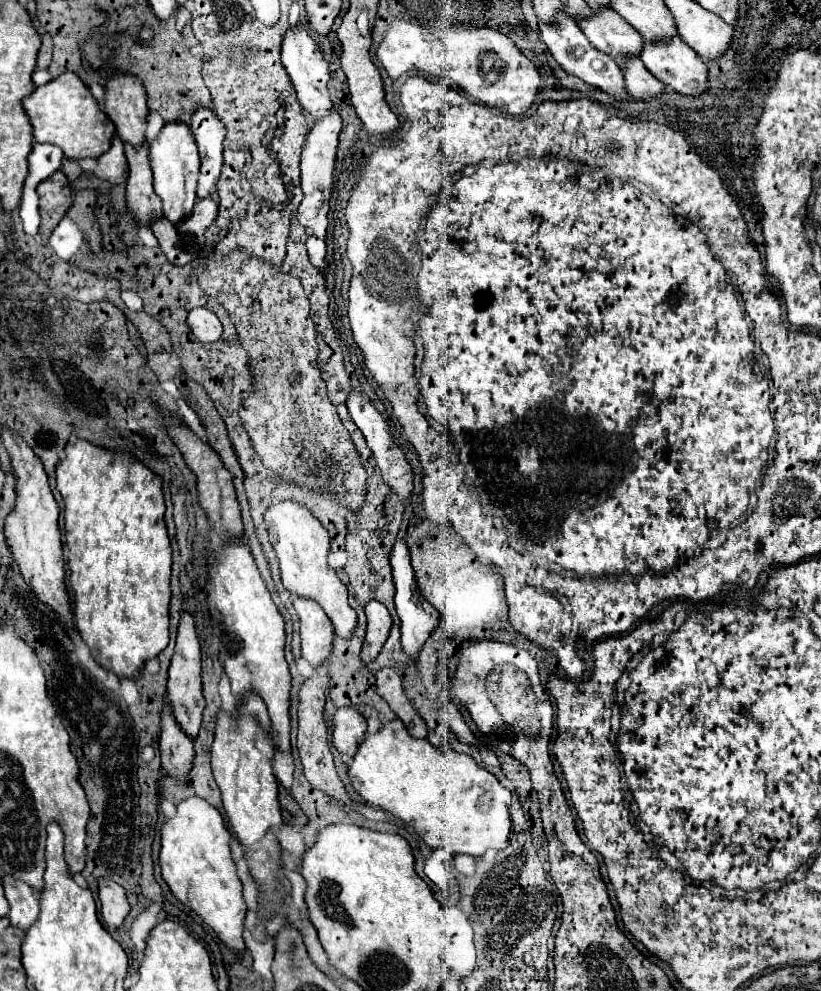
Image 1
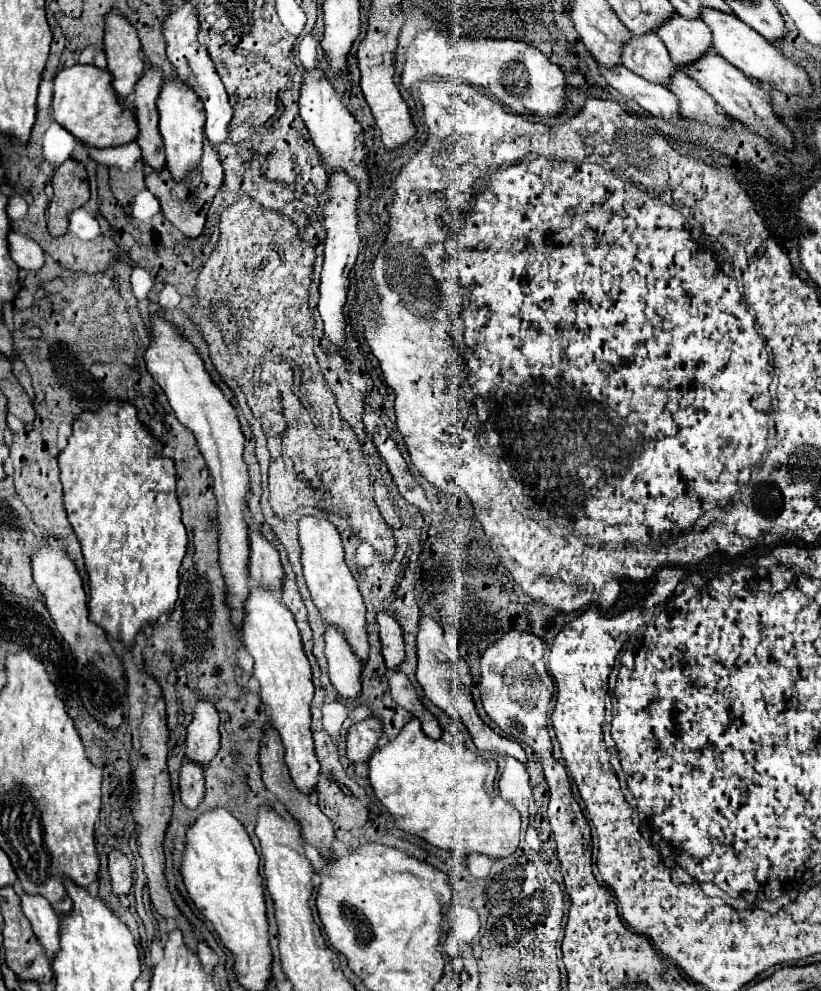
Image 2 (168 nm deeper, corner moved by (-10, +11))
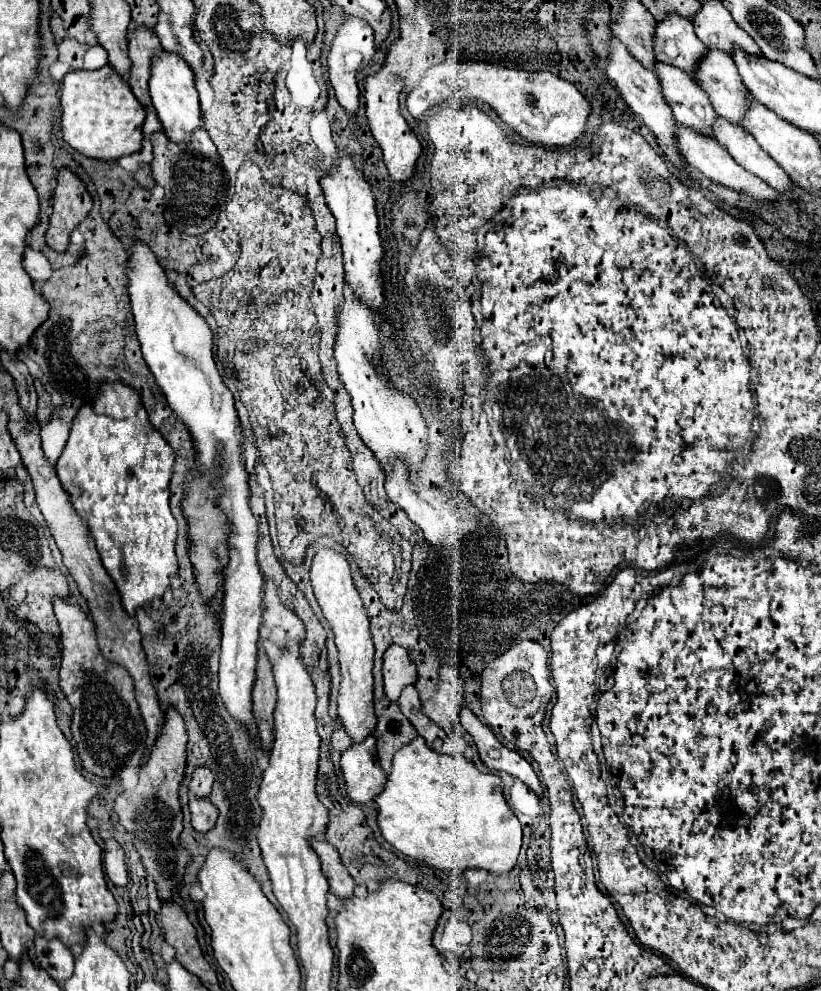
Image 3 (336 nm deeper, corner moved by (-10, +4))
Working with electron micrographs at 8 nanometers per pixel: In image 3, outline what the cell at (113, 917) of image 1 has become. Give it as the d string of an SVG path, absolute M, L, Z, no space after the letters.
M105 838L105 848L103 848L103 862L105 862L105 872L111 878L115 886L127 886L127 868L125 868L125 856L123 848L113 840Z

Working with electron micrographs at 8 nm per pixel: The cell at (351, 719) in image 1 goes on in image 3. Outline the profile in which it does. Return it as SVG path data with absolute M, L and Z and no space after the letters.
M367 736L365 740L351 744L341 754L341 768L351 800L373 800L381 790L381 784L385 784L385 772L377 760L377 738Z

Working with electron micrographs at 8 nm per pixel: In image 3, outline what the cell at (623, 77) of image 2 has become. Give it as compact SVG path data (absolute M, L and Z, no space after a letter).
M675 122L675 136L677 136L677 146L679 146L679 152L683 154L683 158L685 158L691 166L699 168L709 180L713 180L713 182L717 182L717 184L723 184L723 186L727 186L727 188L745 192L747 196L751 196L751 198L755 198L755 200L777 200L777 198L779 198L779 196L775 196L775 190L773 190L771 186L767 186L761 178L757 178L757 176L753 176L751 172L747 172L745 168L741 168L741 166L733 160L733 156L731 156L715 138L705 136L705 134L701 134L701 132L695 132L695 130L691 130L691 128L679 124L679 122Z

